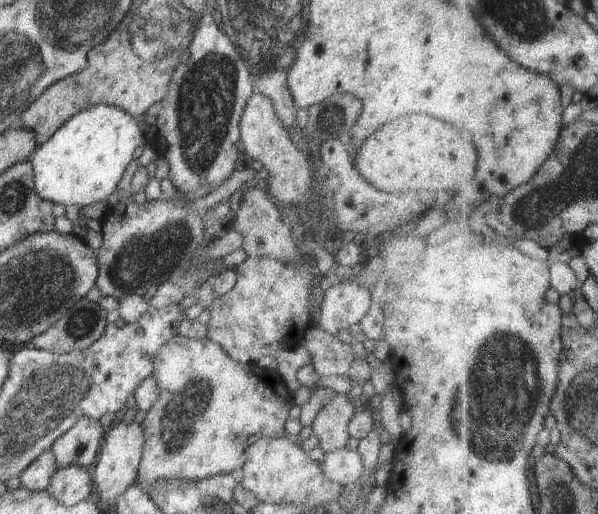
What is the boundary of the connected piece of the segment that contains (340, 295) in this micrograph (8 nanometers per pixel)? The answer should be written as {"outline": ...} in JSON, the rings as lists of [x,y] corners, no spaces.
{"outline":[[[349,276],[325,292],[318,324],[324,332],[342,336],[370,310],[370,291]]]}

